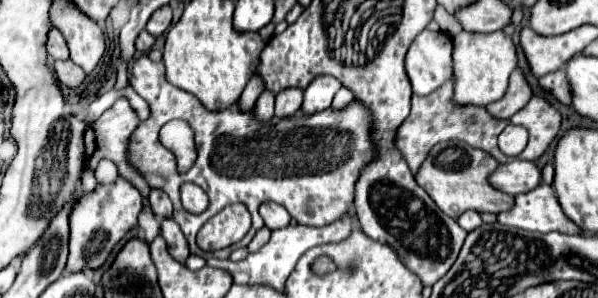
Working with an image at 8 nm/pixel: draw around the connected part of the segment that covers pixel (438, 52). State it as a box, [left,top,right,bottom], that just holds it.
[405,30,453,96]

